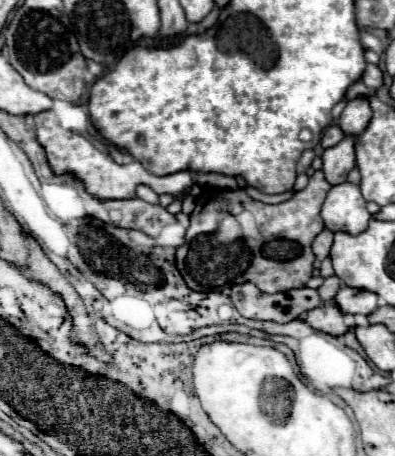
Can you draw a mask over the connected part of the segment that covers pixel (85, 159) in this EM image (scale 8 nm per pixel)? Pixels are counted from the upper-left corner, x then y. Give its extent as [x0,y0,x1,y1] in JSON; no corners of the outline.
[35,111,239,201]

